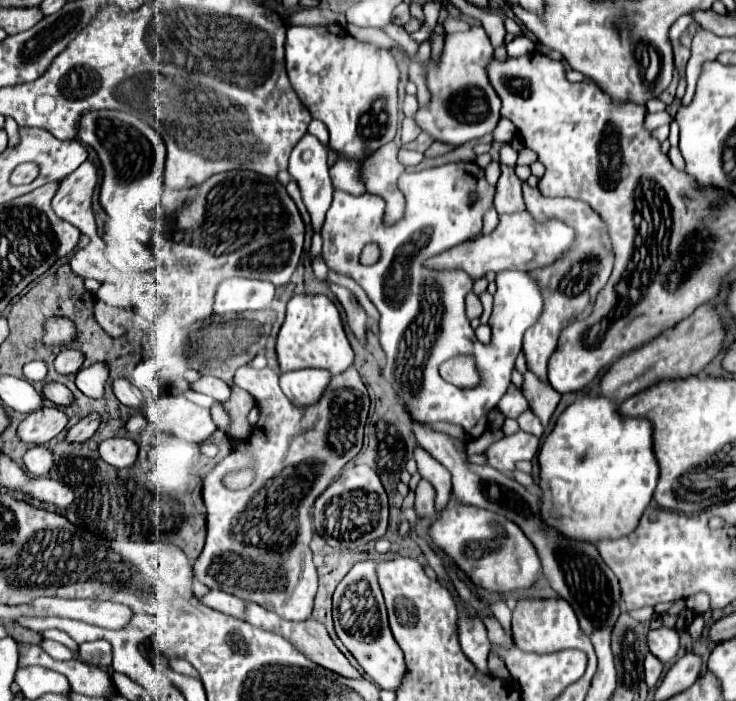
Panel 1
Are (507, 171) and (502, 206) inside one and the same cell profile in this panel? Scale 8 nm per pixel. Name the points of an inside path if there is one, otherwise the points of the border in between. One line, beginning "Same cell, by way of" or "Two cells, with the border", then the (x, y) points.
Same cell, by way of (505, 189)

